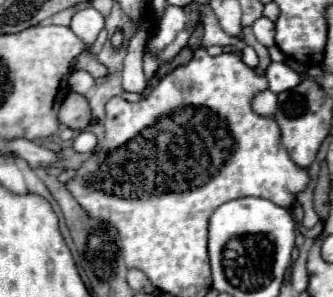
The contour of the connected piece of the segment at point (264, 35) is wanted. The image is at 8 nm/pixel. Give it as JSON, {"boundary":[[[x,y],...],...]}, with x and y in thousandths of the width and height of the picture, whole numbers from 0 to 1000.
{"boundary":[[[799,54],[775,61],[775,67],[757,81],[757,101],[763,101],[775,141],[793,148],[799,162],[811,162],[811,155],[829,148],[829,141],[823,141],[823,114],[829,114],[829,108],[823,108],[823,74],[805,67]]]}

